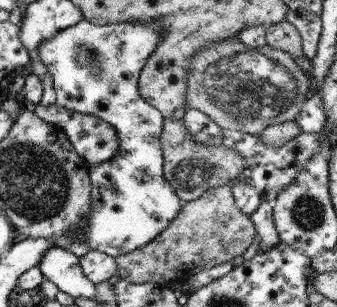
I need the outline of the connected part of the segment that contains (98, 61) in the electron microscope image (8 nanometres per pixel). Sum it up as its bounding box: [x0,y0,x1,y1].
[37,20,181,259]

